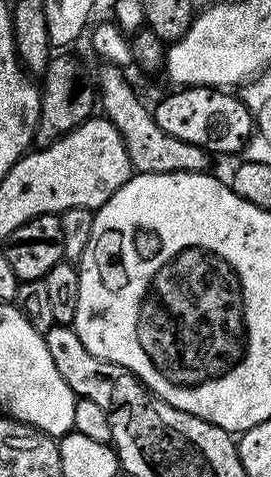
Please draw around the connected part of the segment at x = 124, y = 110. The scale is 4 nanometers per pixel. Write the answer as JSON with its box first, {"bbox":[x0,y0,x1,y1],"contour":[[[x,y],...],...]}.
{"bbox":[96,64,211,173],"contour":[[[103,64],[103,69],[96,73],[96,93],[100,98],[101,112],[120,131],[128,147],[131,170],[140,173],[204,173],[211,167],[211,154],[201,145],[184,143],[172,139],[157,123],[155,114],[146,110],[146,105],[134,94],[130,81],[119,66]]]}

